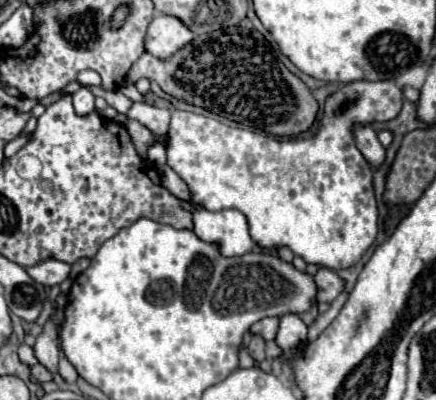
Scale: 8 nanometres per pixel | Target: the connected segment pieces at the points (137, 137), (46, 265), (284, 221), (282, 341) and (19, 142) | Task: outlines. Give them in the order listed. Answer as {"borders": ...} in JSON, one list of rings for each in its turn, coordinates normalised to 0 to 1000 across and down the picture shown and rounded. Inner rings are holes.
{"borders":[[[[296,300],[296,310],[291,310],[287,320],[291,320],[296,340],[300,340],[300,355],[305,355],[314,385],[333,400],[333,395],[337,395],[337,365],[342,365],[351,350],[360,350],[365,340],[346,335],[328,310],[319,310],[319,305],[310,305],[310,300]]],[[[117,645],[117,650],[89,655],[89,660],[71,665],[71,670],[62,670],[62,685],[80,705],[89,705],[99,715],[131,715],[131,710],[140,710],[158,690],[158,675],[163,675],[158,660]]],[[[819,200],[800,210],[773,210],[773,225],[745,245],[745,265],[727,290],[727,335],[704,350],[635,350],[608,330],[580,330],[576,320],[530,320],[447,280],[401,275],[378,355],[383,410],[433,465],[443,510],[470,525],[539,520],[557,530],[576,565],[576,595],[594,620],[635,625],[658,615],[704,660],[791,675],[814,665],[833,630],[860,605],[869,545],[851,415],[814,365],[810,320],[846,315],[856,305],[892,305],[915,290],[920,270],[924,220],[915,220],[906,200]]],[[[649,785],[631,855],[649,870],[649,900],[677,890],[677,870],[704,855],[704,810],[681,785]]],[[[62,335],[62,340],[44,340],[44,345],[34,345],[34,350],[25,350],[16,365],[11,365],[11,390],[21,395],[21,390],[30,390],[39,375],[48,375],[67,350],[71,350],[71,340],[76,335]]]]}

